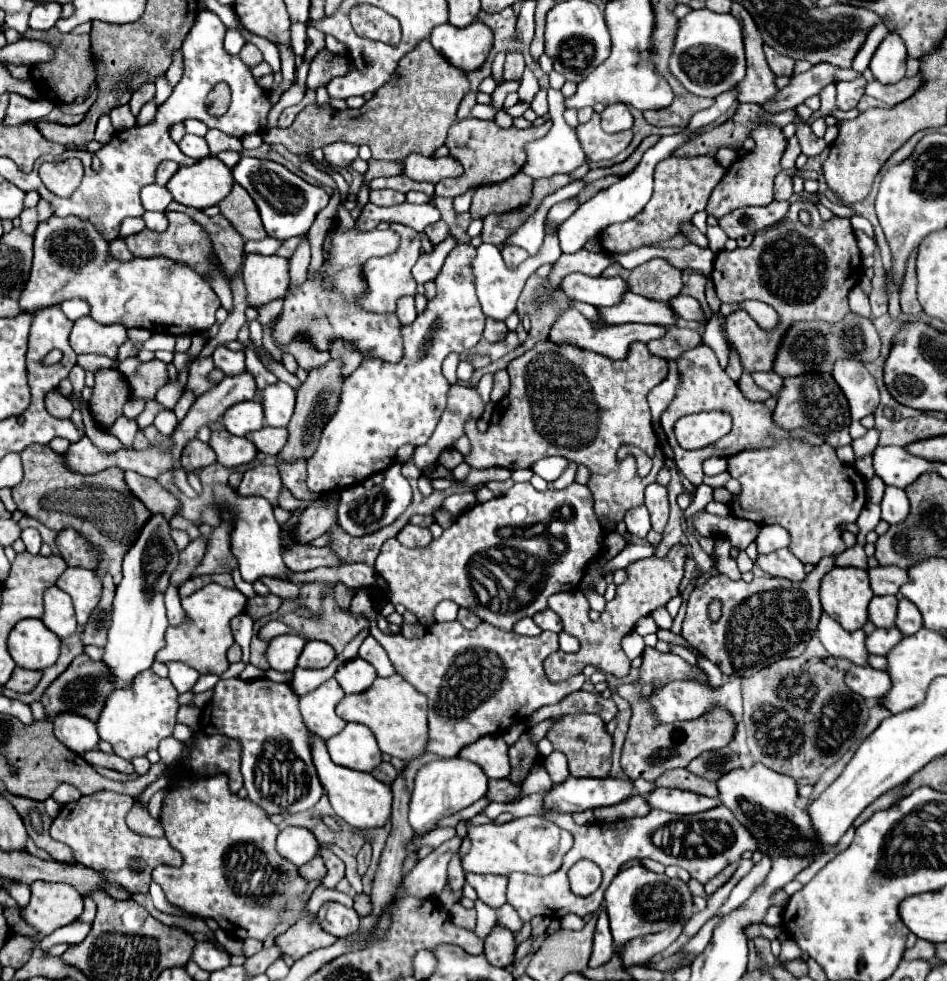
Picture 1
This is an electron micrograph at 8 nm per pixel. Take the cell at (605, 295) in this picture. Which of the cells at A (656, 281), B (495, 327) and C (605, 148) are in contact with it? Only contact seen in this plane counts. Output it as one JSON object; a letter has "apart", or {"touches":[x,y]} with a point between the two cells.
{"A":{"touches":[621,277]},"B":"apart","C":"apart"}

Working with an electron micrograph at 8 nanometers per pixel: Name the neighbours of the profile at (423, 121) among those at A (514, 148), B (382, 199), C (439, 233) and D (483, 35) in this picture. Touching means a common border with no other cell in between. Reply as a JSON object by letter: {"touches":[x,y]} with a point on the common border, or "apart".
{"A":{"touches":[448,131]},"B":"apart","C":"apart","D":{"touches":[444,57]}}

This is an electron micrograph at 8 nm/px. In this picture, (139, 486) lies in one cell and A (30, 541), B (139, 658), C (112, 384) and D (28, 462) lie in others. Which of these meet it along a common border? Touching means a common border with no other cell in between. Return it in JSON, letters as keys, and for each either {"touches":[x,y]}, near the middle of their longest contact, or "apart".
{"A":"apart","B":{"touches":[162,516]},"C":"apart","D":{"touches":[135,494]}}

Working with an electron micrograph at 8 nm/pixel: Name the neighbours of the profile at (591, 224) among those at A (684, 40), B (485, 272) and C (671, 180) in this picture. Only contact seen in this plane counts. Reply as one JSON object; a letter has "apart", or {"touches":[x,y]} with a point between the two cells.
{"A":{"touches":[722,92]},"B":{"touches":[559,244]},"C":{"touches":[648,199]}}

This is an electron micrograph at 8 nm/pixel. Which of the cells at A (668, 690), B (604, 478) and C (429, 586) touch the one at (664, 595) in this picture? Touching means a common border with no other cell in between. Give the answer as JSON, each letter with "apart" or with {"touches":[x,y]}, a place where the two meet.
{"A":"apart","B":"apart","C":{"touches":[560,592]}}

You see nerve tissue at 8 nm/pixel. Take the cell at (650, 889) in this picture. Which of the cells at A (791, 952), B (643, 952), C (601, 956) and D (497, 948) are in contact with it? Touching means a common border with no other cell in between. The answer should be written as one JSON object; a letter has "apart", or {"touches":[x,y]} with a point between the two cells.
{"A":"apart","B":{"touches":[652,933]},"C":{"touches":[609,925]},"D":"apart"}

